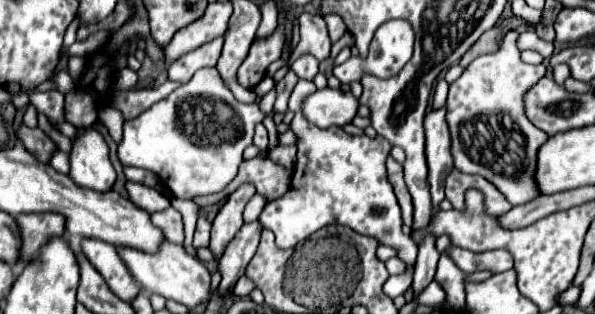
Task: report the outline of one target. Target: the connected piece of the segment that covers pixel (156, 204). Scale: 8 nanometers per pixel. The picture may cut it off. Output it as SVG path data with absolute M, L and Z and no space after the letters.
M127 181L125 185L127 193L129 193L129 199L133 203L137 203L137 207L149 211L149 213L155 213L155 211L163 211L170 206L170 199L162 191L157 191L153 187L147 187L143 183L133 183L133 181Z

